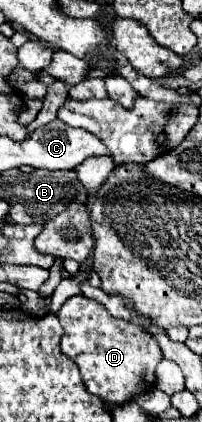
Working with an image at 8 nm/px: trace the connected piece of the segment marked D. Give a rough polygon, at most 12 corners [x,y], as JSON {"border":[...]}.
{"border":[[81,294],[61,306],[61,350],[119,406],[153,388],[153,336]]}

